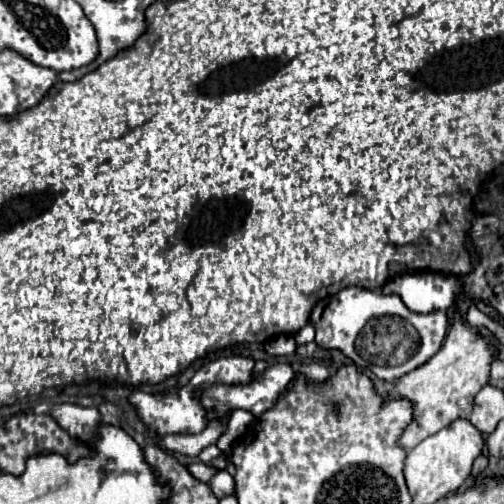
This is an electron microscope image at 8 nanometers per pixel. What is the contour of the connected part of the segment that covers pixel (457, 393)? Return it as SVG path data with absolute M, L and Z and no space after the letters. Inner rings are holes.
M454 308L450 316L450 330L440 352L432 356L424 366L396 380L394 388L388 392L388 398L408 398L414 404L414 420L404 430L400 444L406 450L412 450L420 440L450 426L456 418L468 418L474 406L474 396L490 380L490 364L496 354L498 350L492 344L492 336L472 332L466 326L460 310Z

